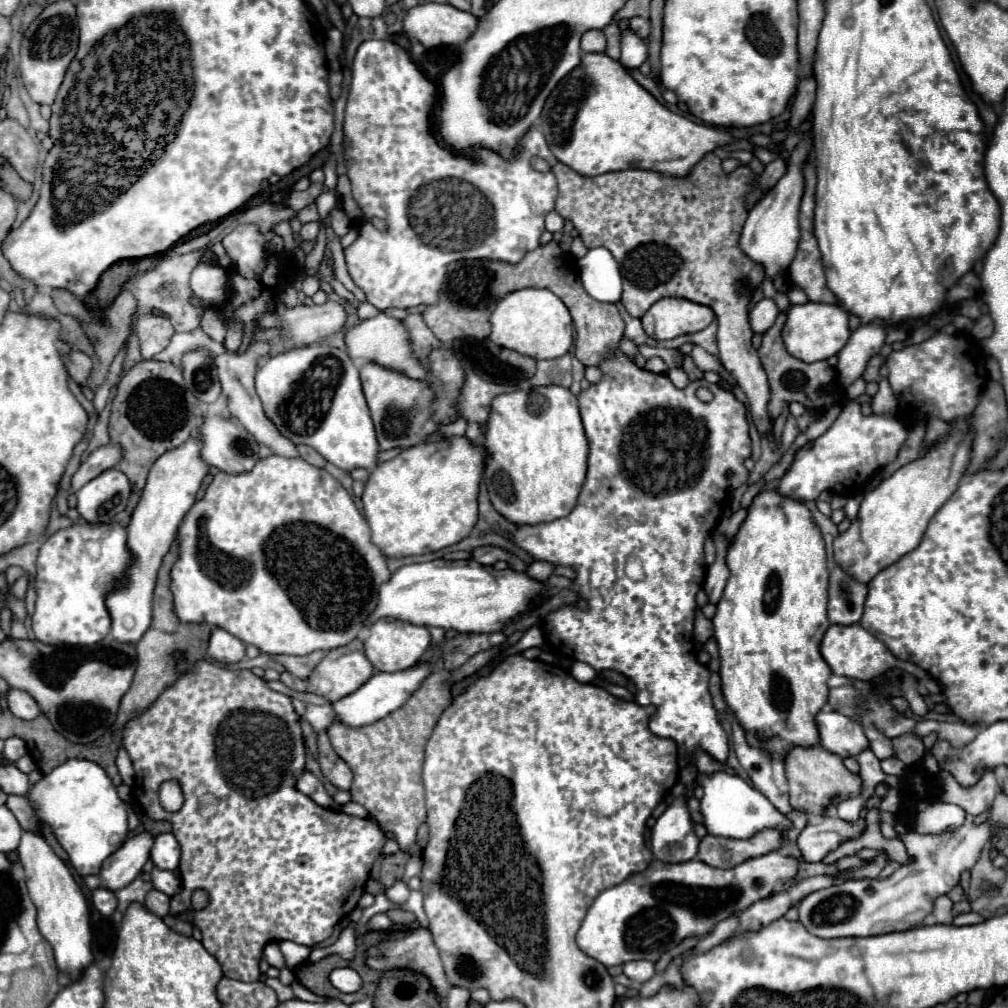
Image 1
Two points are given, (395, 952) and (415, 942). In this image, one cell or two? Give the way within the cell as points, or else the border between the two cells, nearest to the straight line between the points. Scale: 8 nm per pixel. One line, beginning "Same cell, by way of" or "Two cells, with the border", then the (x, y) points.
Same cell, by way of (405, 947)

